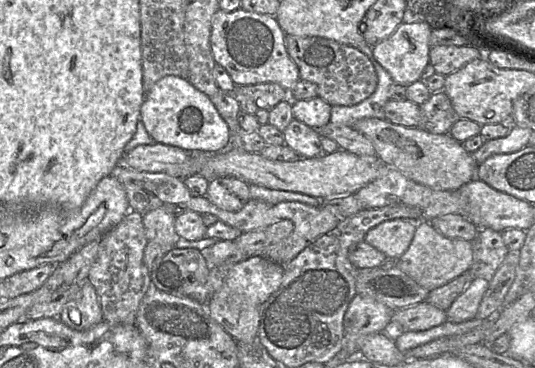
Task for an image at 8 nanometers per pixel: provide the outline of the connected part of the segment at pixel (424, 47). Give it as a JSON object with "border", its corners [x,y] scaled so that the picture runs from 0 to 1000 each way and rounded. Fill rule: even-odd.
{"border":[[[761,49],[725,103],[697,125],[701,163],[729,201],[738,228],[763,234],[787,215],[804,168],[804,95],[807,76],[787,49]]]}

